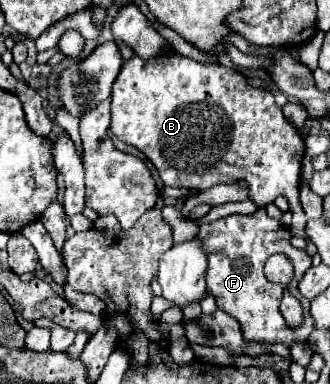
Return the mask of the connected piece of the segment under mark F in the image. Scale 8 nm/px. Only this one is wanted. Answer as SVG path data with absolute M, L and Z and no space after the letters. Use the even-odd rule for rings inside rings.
M259 208L257 212L247 214L247 216L231 214L231 216L215 220L215 222L207 222L207 226L199 226L199 234L195 236L195 240L201 242L201 246L207 254L207 290L209 290L209 294L215 296L217 308L221 308L223 312L231 314L233 318L237 318L241 322L243 336L247 340L257 340L261 344L283 342L283 344L291 346L293 342L305 342L305 338L313 330L313 318L309 314L311 302L305 296L301 296L301 292L297 288L301 276L311 266L311 256L305 250L293 248L289 244L289 238L291 238L289 230L283 228L281 222L267 216L267 212L263 208ZM277 252L285 254L295 266L295 276L289 284L289 292L301 302L303 314L305 314L303 324L295 326L295 328L289 326L279 312L283 288L279 284L271 284L263 276L265 260Z

